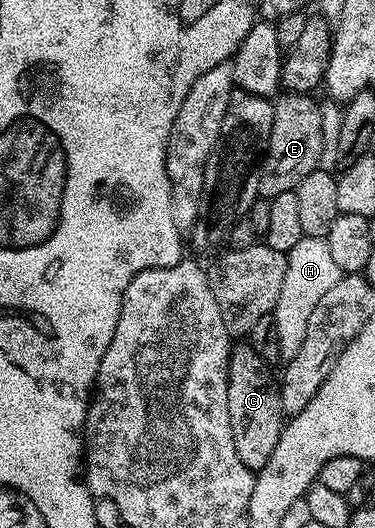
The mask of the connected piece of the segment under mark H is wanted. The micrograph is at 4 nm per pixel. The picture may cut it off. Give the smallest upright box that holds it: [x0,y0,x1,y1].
[273,236,343,361]

